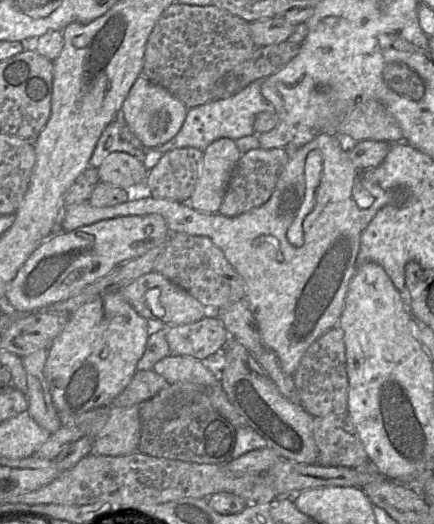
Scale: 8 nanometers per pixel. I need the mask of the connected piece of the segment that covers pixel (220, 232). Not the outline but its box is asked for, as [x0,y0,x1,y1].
[60,132,411,376]

